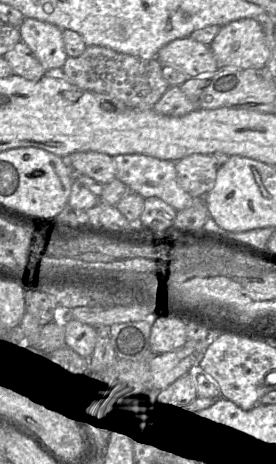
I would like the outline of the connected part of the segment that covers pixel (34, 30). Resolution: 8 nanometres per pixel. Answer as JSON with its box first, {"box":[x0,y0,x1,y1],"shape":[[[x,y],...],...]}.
{"box":[18,18,68,71],"shape":[[[25,18],[18,29],[21,40],[31,49],[46,71],[63,67],[68,55],[64,49],[60,28],[48,22]]]}

